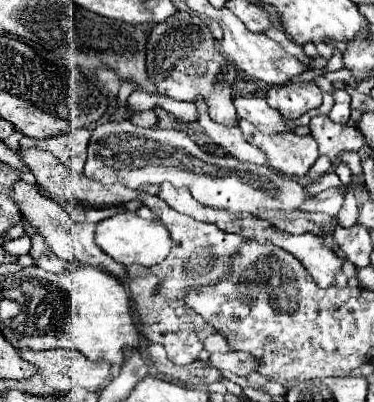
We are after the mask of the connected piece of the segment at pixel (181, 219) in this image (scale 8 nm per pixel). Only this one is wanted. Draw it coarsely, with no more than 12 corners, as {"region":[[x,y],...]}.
{"region":[[134,190],[172,236],[166,260],[126,268],[140,330],[190,364],[216,330],[186,308],[222,282],[246,238]]}

